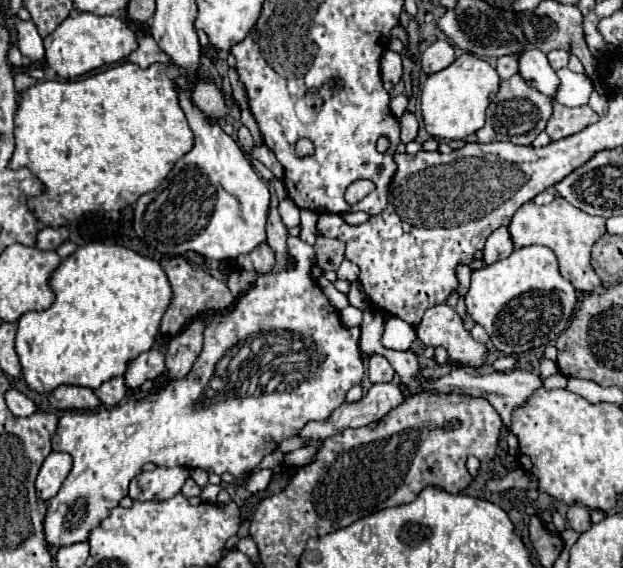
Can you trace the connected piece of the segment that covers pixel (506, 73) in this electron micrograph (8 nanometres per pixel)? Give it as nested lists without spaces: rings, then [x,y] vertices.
[[[509,54],[509,56],[501,56],[501,58],[497,60],[497,64],[495,64],[495,70],[497,70],[497,74],[499,74],[501,78],[511,78],[513,74],[519,72],[517,58],[515,58],[513,54]]]

